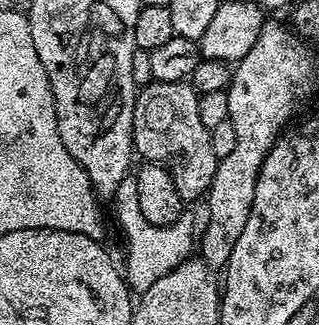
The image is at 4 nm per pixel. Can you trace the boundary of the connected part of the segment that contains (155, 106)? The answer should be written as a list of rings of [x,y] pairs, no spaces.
[[[150,81],[138,88],[133,98],[133,148],[136,154],[148,164],[164,165],[175,182],[176,191],[182,202],[189,203],[208,192],[211,180],[217,170],[218,157],[211,148],[209,129],[199,120],[198,92],[189,81],[163,83]]]

